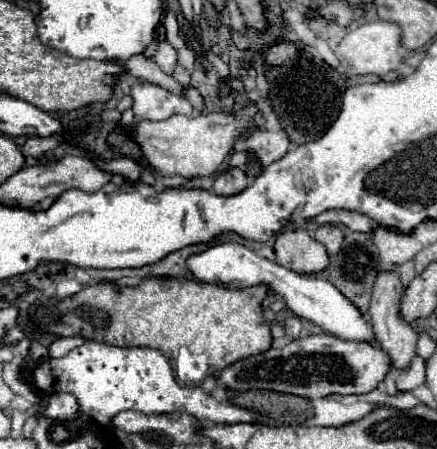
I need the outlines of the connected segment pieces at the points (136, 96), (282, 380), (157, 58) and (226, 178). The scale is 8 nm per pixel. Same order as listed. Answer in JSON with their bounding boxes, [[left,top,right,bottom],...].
[[130,84,194,122],[218,334,390,398],[154,40,176,74],[212,168,248,196]]

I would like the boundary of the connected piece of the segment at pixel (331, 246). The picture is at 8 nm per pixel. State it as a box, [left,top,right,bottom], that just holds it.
[314,224,344,256]

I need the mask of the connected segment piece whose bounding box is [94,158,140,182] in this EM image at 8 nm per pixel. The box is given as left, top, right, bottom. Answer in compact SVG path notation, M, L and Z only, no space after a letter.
M94 158L96 166L106 170L106 172L112 172L112 174L122 174L124 178L136 182L140 180L140 166L130 160L130 158L120 158L120 160L100 160L100 158Z

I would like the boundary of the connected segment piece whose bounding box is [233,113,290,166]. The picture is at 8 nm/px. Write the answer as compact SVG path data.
M276 114L268 117L270 129L258 130L246 139L238 139L233 146L235 152L252 150L260 158L262 166L268 166L276 160L280 160L290 146L290 138L284 132L280 119Z

